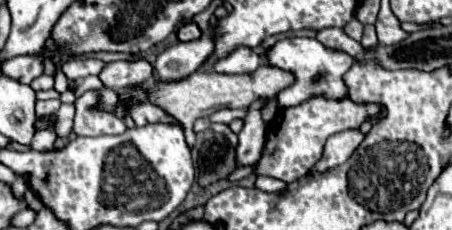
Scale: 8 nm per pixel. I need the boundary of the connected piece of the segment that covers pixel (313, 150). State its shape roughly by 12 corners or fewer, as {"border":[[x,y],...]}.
{"border":[[312,98],[268,126],[258,176],[296,182],[378,104]]}

